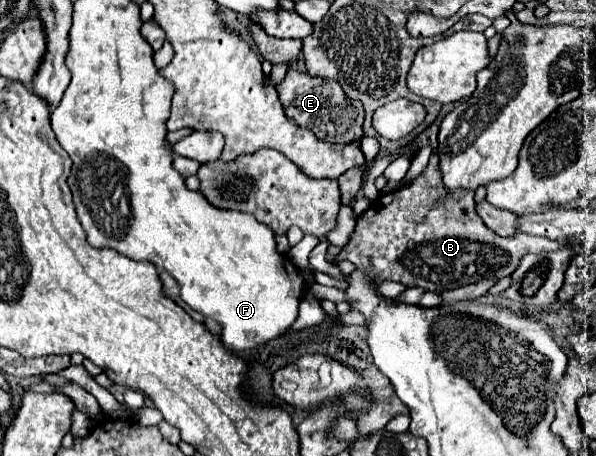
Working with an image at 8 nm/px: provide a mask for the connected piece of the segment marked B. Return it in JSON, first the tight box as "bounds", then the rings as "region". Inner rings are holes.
{"bounds":[334,155,562,291],"region":[[[432,155],[426,171],[418,179],[370,203],[358,217],[350,241],[334,259],[376,271],[376,275],[384,275],[384,279],[398,281],[406,287],[446,291],[480,279],[508,277],[526,253],[556,251],[562,245],[526,233],[508,239],[490,231],[476,213],[472,191],[442,191],[438,159]]]}

